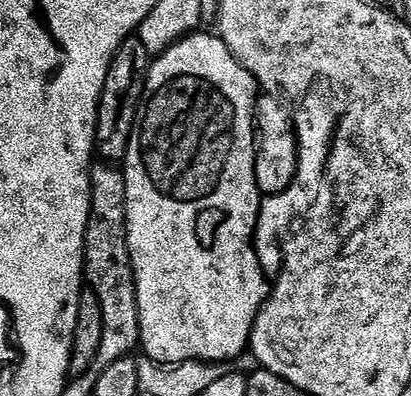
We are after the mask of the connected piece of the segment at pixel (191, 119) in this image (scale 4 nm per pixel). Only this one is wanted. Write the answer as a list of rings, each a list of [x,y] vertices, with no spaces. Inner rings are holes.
[[[219,34],[185,35],[172,47],[151,60],[148,76],[144,82],[144,96],[134,121],[128,151],[122,160],[122,170],[126,181],[126,233],[132,272],[138,295],[138,321],[140,322],[139,350],[147,358],[161,365],[175,365],[180,362],[222,363],[236,359],[242,352],[249,350],[252,326],[258,317],[260,307],[268,300],[270,283],[260,266],[256,255],[256,223],[260,220],[262,194],[255,183],[255,157],[257,146],[257,127],[254,122],[258,98],[256,78],[248,72],[230,53],[221,41]]]

